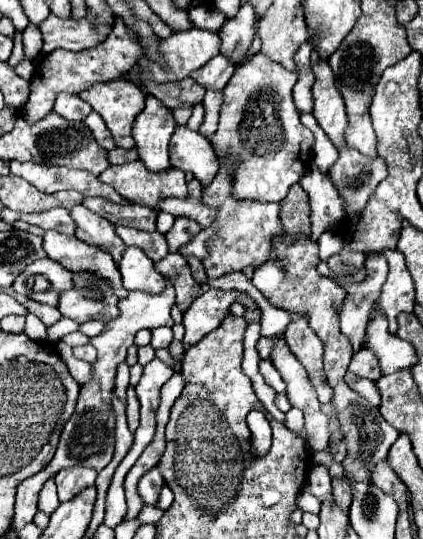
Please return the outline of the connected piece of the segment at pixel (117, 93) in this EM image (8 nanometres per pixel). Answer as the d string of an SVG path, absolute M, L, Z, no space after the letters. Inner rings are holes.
M117 79L111 83L93 85L91 89L83 91L79 97L87 101L93 107L93 111L97 111L105 119L119 147L123 149L135 147L131 129L135 117L145 107L145 93L141 91L141 87L137 87L131 81Z

